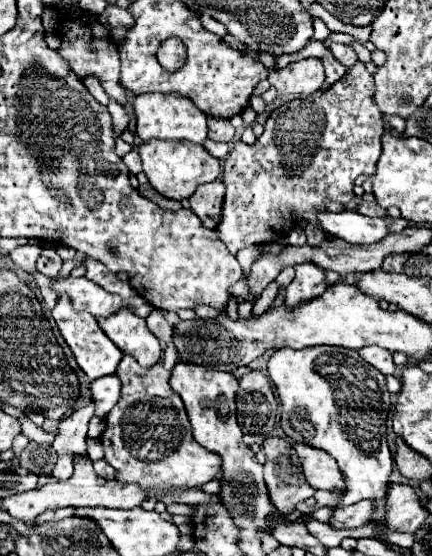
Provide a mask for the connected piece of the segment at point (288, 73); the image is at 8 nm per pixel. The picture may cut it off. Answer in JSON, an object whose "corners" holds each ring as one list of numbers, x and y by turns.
{"corners":[[301,59,281,71,270,71,268,81,279,95,311,95,321,89,325,73,319,59]]}

